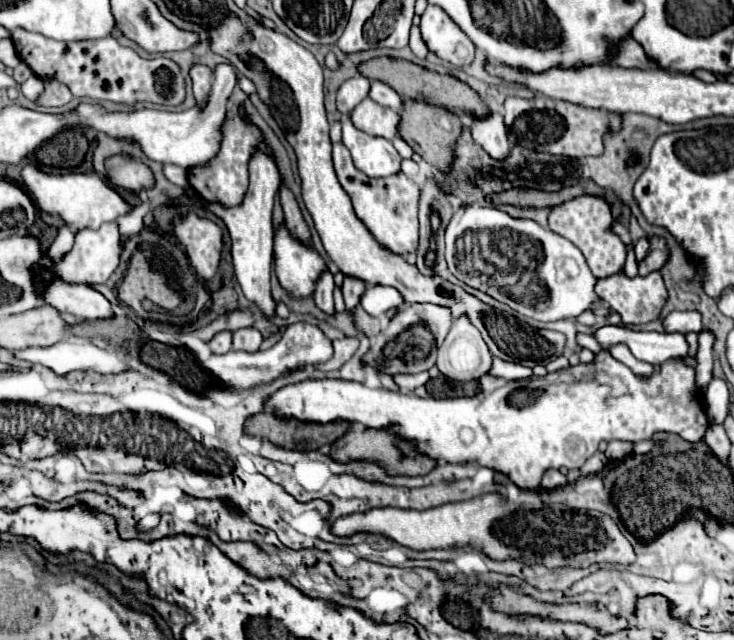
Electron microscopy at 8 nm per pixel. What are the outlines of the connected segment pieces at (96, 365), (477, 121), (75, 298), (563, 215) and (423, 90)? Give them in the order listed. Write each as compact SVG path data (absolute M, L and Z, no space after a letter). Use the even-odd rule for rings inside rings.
M67 338L51 348L25 348L15 352L15 356L33 364L49 366L61 376L71 370L95 370L99 374L115 374L127 368L127 362L117 358L117 354L77 338Z
M491 112L487 114L487 118L473 118L469 126L471 126L473 140L481 144L497 160L503 160L509 154L509 148L517 143L514 135L508 138L508 129L503 124L499 112Z
M53 280L45 290L45 302L55 306L61 314L71 314L79 320L109 320L113 318L113 304L95 288L83 284L67 284Z
M579 196L573 198L569 202L565 202L563 206L555 206L549 214L549 228L557 234L561 234L563 238L571 240L585 256L591 272L597 278L605 278L611 274L619 274L623 272L623 264L625 264L625 244L619 240L619 236L615 236L613 232L609 232L613 218L611 218L611 210L609 204L599 198L599 196ZM597 210L605 210L605 224L599 216Z
M375 58L375 60L361 64L359 72L371 80L381 80L381 82L389 84L391 88L395 88L397 92L401 92L405 98L411 98L411 100L423 100L427 104L447 108L455 114L467 114L467 116L485 116L487 114L487 106L479 100L479 96L467 84L463 84L461 80L457 80L453 76L437 74L433 70L427 70L427 68L407 62L407 60Z

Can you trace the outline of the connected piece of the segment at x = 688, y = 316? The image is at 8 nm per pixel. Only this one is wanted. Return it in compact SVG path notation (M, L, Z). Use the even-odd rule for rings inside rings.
M689 310L689 312L671 312L665 318L663 324L665 324L667 332L681 332L681 334L699 332L703 328L703 320L699 318L699 314L695 314L695 310Z

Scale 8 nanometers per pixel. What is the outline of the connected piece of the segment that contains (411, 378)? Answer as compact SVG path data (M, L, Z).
M419 372L419 374L395 374L393 380L401 386L401 392L411 392L429 380L429 372Z

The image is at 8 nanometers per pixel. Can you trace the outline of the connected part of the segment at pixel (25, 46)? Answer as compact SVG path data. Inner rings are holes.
M17 28L11 32L11 40L19 58L43 80L55 78L69 86L77 98L111 100L117 104L135 104L149 100L163 106L177 106L183 102L183 78L179 66L167 58L143 60L131 48L123 48L115 38L83 40L83 42L57 42L41 34Z

